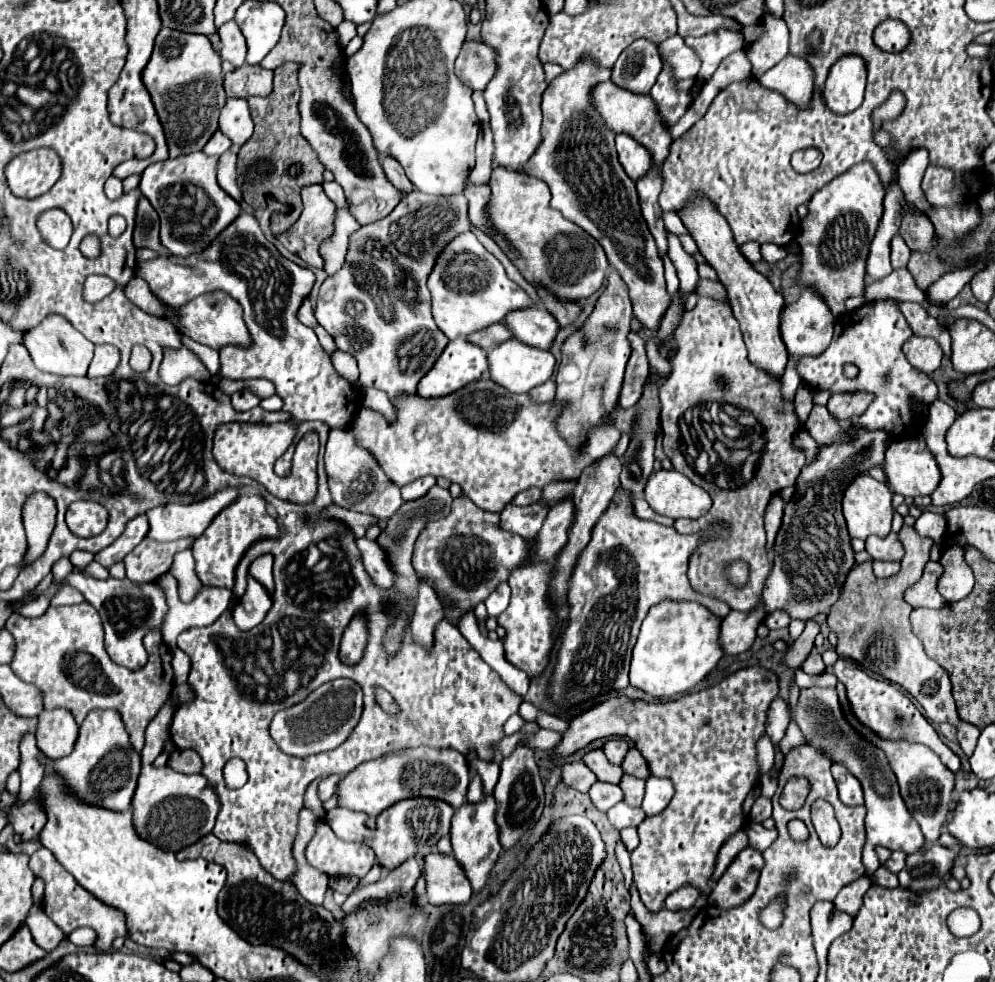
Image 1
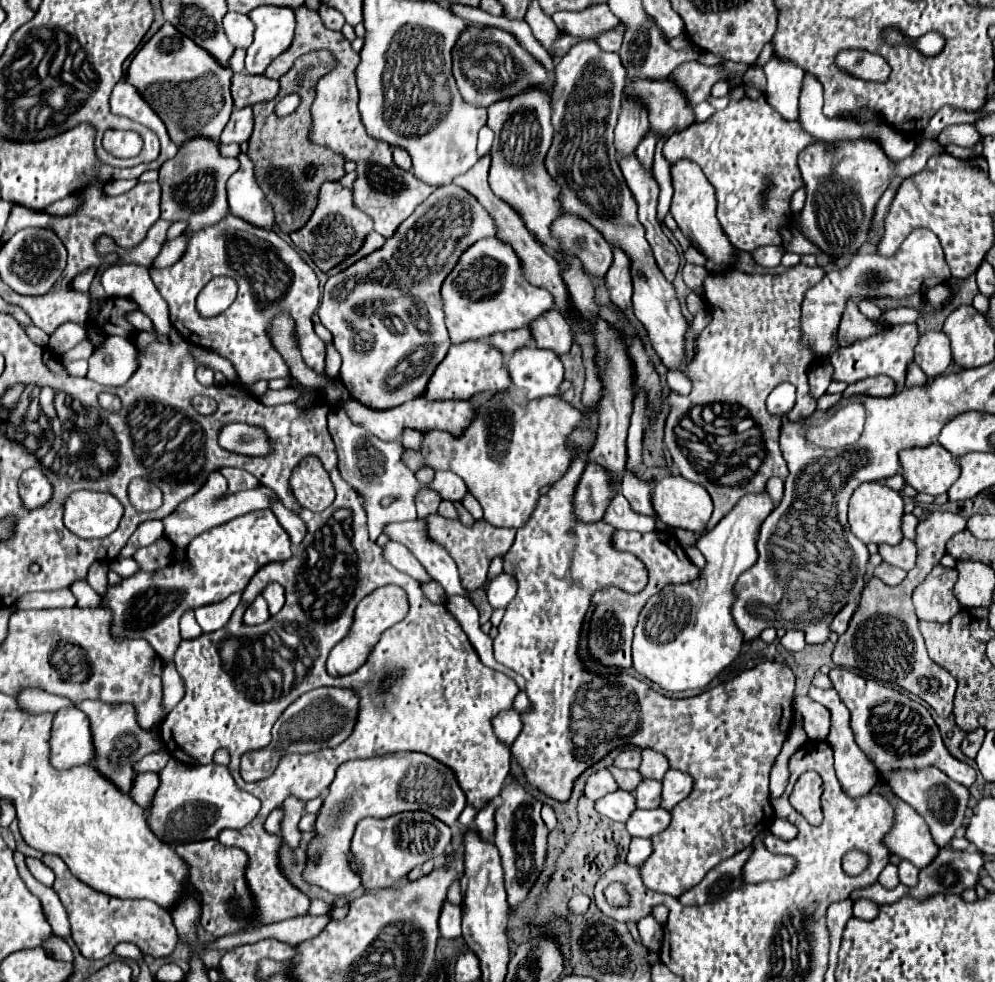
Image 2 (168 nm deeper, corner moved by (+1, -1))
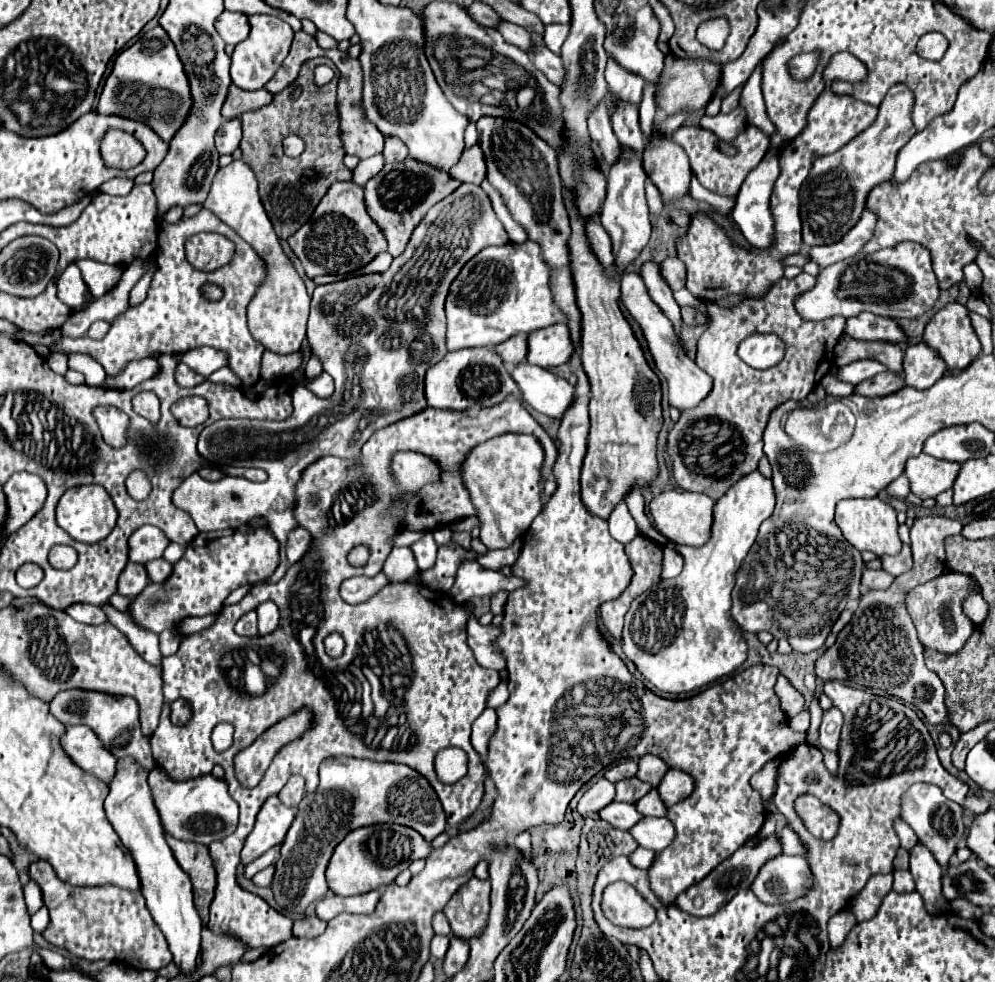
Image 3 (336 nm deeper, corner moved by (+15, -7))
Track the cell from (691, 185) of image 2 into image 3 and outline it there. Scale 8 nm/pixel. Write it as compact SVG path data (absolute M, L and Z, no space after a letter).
M651 137L645 153L643 167L647 177L659 189L663 203L675 201L689 193L691 167L685 151L669 137Z

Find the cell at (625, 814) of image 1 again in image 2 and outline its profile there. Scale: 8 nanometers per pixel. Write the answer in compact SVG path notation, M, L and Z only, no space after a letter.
M659 807L659 809L651 809L651 811L637 809L625 825L633 837L651 839L651 837L663 833L669 827L669 823L671 823L671 813L663 807Z

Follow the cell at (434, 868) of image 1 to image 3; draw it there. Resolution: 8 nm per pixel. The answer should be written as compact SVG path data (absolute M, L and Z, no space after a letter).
M435 935L435 937L431 939L431 955L433 955L433 957L443 959L447 947L449 947L449 937L445 937L445 935Z

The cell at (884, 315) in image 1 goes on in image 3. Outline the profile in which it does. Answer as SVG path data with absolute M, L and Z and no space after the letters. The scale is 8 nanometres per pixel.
M861 359L861 361L853 361L849 363L847 367L837 367L835 369L835 377L839 381L845 381L845 383L851 383L851 385L857 385L877 373L883 373L885 371L885 365L873 361L873 359Z

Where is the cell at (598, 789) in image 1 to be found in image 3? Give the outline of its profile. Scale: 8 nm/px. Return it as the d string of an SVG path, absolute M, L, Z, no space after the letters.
M619 801L609 803L609 807L603 807L597 815L599 815L599 819L611 823L617 829L629 829L631 825L635 825L643 817L641 813L637 813L635 805L619 803Z

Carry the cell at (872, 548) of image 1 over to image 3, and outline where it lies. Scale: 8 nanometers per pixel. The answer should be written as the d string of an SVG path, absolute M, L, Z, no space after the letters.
M903 545L903 547L901 547L901 551L899 551L897 555L893 555L893 557L883 555L883 557L881 557L881 563L883 563L883 569L885 569L887 573L891 573L893 577L897 577L897 575L901 575L901 573L909 571L909 569L911 569L911 565L913 565L909 545Z

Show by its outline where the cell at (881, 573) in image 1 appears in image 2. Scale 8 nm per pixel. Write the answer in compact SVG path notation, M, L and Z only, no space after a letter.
M881 563L879 567L875 567L873 575L879 577L879 579L881 579L883 583L887 583L887 585L899 585L899 583L905 579L907 573L905 573L903 569L899 569L899 567L889 565L889 563Z

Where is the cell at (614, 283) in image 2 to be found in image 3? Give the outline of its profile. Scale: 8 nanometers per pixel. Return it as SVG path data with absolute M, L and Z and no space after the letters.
M623 149L621 159L607 173L607 197L601 209L601 225L605 227L611 239L615 267L619 273L615 275L615 279L619 279L621 273L627 269L627 265L641 253L641 249L647 245L651 235L651 221L649 221L649 211L645 201L645 179L647 175L641 165L641 155L629 149Z

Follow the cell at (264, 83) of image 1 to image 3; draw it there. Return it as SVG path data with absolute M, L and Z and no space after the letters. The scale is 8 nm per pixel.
M235 85L229 87L229 95L225 99L225 107L221 109L223 119L235 119L241 117L245 111L255 111L267 105L273 99L273 95L267 89L255 89L255 91L243 91Z

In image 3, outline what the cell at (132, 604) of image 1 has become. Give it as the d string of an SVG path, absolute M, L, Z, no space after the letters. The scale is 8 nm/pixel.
M241 527L219 533L199 533L173 565L173 575L165 583L149 583L141 595L131 599L129 615L147 631L159 635L163 629L173 629L177 623L191 615L209 615L223 609L223 601L231 591L263 581L279 567L279 543L265 527Z

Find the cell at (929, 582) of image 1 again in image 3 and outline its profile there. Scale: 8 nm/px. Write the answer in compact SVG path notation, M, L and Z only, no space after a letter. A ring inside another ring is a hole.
M949 571L949 573L943 573L937 579L931 579L929 583L923 583L907 593L905 607L915 623L915 629L919 633L919 641L925 647L937 649L943 653L955 653L965 645L965 641L969 639L975 625L971 623L971 619L967 615L963 615L961 603L973 589L979 589L977 579L973 579L971 575ZM941 603L949 603L949 611L953 611L953 631L945 631L945 627L941 627Z

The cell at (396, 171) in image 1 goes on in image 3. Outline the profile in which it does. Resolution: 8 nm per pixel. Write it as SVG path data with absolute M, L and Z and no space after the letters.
M385 137L385 149L383 149L385 163L397 163L407 159L407 147L397 137Z

